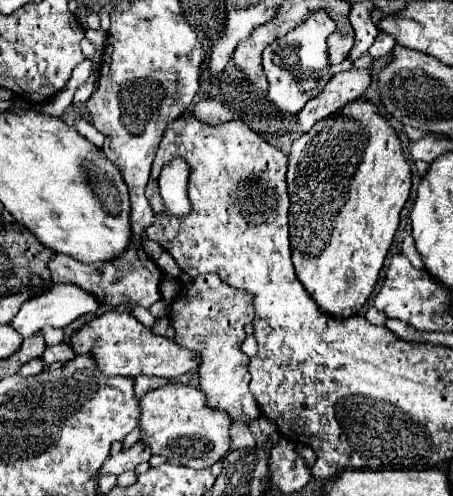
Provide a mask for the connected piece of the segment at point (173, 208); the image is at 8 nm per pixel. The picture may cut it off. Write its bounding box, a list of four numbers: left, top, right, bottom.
[158,160,190,216]

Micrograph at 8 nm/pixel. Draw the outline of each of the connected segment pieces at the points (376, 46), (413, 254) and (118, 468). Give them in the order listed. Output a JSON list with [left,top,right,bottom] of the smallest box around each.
[[368,32,396,60],[402,236,424,270],[100,442,152,474]]

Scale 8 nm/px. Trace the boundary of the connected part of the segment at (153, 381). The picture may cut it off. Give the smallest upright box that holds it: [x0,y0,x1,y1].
[134,376,170,398]

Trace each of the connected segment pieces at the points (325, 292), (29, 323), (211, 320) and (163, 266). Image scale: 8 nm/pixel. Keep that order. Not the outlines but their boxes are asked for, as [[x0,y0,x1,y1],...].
[[288,100,410,318],[12,284,102,338],[170,274,260,422],[158,252,182,278]]

